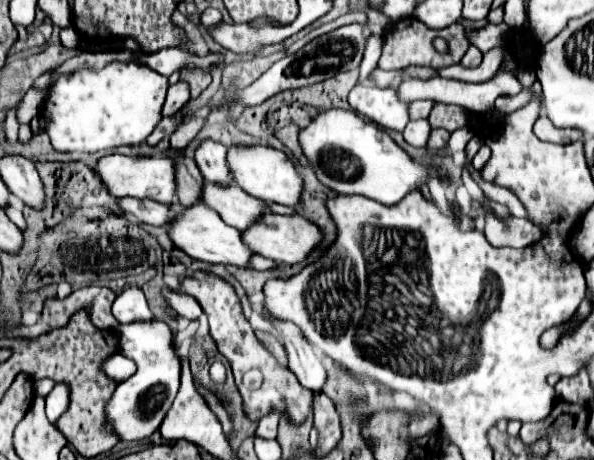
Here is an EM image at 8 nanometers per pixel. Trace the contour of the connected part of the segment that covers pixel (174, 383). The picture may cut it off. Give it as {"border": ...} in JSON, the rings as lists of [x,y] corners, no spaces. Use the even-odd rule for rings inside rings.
{"border":[[[151,336],[153,344],[127,344],[127,338],[121,342],[125,350],[129,350],[131,358],[137,364],[137,372],[121,382],[107,406],[107,418],[113,424],[115,434],[121,440],[143,440],[149,438],[163,422],[167,410],[173,404],[173,398],[179,390],[179,378],[181,378],[181,360],[175,352],[175,348],[165,348],[161,352],[161,338]]]}

